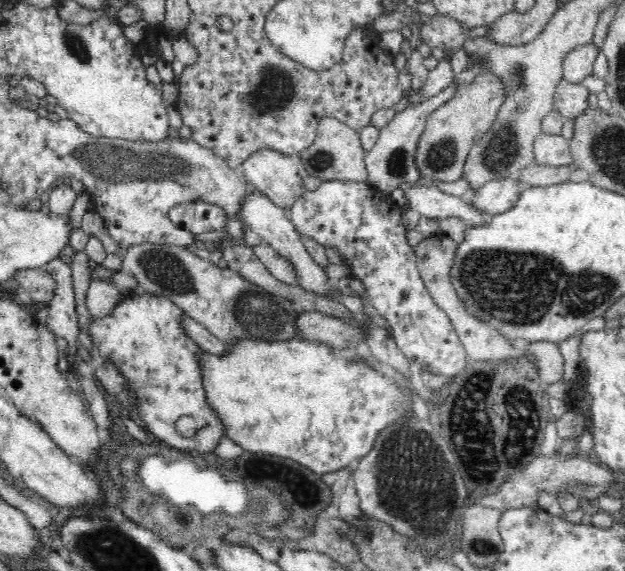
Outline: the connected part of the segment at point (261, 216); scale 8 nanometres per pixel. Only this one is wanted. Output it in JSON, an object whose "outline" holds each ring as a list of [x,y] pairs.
{"outline":[[[248,184],[248,197],[244,201],[243,217],[243,223],[261,237],[262,243],[272,246],[272,249],[276,250],[280,257],[288,259],[289,265],[292,265],[293,273],[296,274],[295,285],[300,286],[302,290],[312,291],[316,295],[325,295],[326,297],[329,297],[330,292],[334,292],[328,285],[326,272],[312,259],[308,250],[303,246],[300,233],[295,230],[295,225],[290,219],[289,209],[273,205],[268,197]]]}

